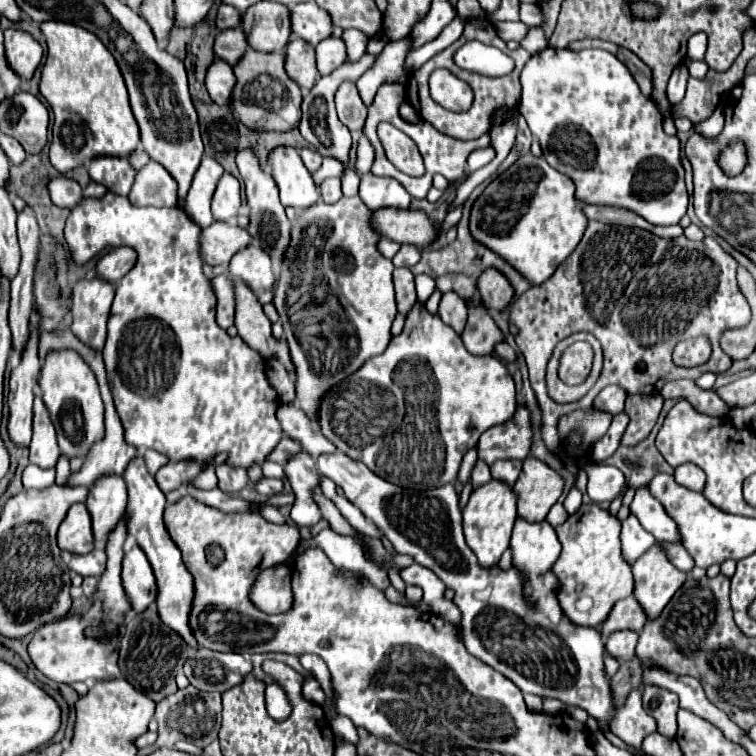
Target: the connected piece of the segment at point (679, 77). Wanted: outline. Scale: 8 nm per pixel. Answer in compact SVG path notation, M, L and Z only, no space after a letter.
M680 63L680 65L674 69L674 73L672 73L670 81L668 81L668 91L666 91L666 93L668 93L668 101L670 101L672 105L676 105L676 103L680 103L680 101L682 101L688 77L690 77L690 75L688 75L686 65L684 65L684 63Z

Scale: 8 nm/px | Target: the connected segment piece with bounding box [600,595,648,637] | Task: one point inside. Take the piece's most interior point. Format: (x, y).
(627, 614)

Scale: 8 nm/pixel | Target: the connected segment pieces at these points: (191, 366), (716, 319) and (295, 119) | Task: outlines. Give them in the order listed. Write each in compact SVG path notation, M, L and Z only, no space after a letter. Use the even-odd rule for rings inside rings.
M106 191L98 199L82 197L66 221L64 237L74 261L80 265L108 245L128 245L138 253L134 269L116 289L108 319L108 339L102 349L126 441L140 451L156 449L172 461L194 459L212 463L218 453L228 453L228 465L248 469L252 463L264 463L266 455L282 439L282 429L276 419L280 399L264 375L266 361L240 337L230 337L216 325L216 295L212 293L212 281L202 273L204 263L198 253L200 233L202 229L180 207L134 207L128 197Z
M590 221L582 241L574 249L574 253L556 269L556 273L542 285L530 287L510 305L510 323L520 329L514 341L528 363L530 383L538 397L544 421L560 421L560 417L576 409L586 409L594 401L598 391L602 391L606 385L618 385L628 395L654 391L658 393L664 383L674 379L698 379L706 371L712 371L716 375L728 371L734 361L720 349L718 339L722 331L744 327L750 321L750 307L736 283L736 267L736 261L712 237L706 237L700 243L692 243L686 237L662 239L642 229ZM578 331L592 333L602 343L604 369L598 383L584 399L580 399L578 403L560 405L554 403L546 391L544 358L552 357L558 341ZM690 337L706 337L712 345L712 357L708 359L708 363L698 367L676 367L672 363L670 351L674 351L676 343Z
M248 49L238 65L234 65L238 83L232 95L232 113L250 129L268 131L288 131L300 123L300 103L302 95L298 85L288 77L284 69L284 51L280 53L260 53Z

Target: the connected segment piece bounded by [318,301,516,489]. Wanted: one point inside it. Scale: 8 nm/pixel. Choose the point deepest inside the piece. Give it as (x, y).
(410, 414)

